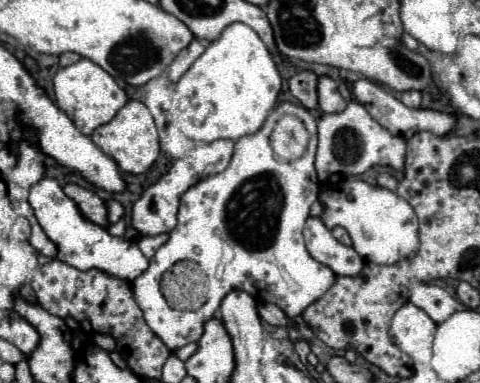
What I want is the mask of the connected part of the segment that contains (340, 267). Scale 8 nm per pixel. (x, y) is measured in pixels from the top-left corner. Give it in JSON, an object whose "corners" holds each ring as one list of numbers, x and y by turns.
{"corners":[[310,216,304,226,306,248,312,258,332,268,338,276,358,276,366,260,356,254,354,248,340,244,320,218]]}

